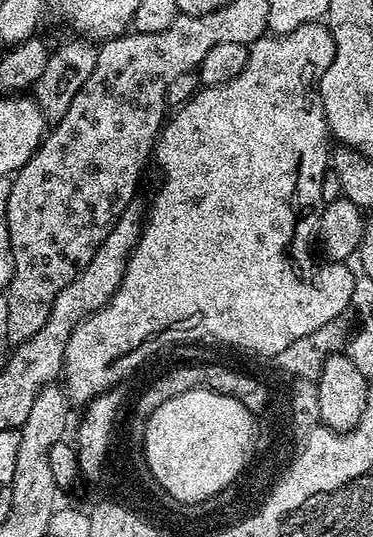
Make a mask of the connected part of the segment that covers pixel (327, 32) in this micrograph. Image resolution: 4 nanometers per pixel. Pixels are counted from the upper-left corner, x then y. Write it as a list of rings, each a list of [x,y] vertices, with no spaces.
[[[311,21],[309,25],[303,25],[289,33],[259,37],[248,46],[246,67],[242,67],[242,75],[238,75],[238,79],[230,79],[230,83],[201,88],[173,112],[176,113],[173,117],[171,114],[167,118],[154,146],[154,161],[160,164],[164,178],[161,179],[160,190],[152,201],[152,209],[150,205],[147,210],[144,229],[128,260],[126,275],[118,291],[110,299],[110,303],[106,303],[106,307],[94,311],[87,317],[74,331],[74,335],[70,335],[70,343],[66,343],[62,385],[73,402],[93,401],[113,385],[121,384],[128,379],[124,377],[130,376],[151,353],[169,347],[175,338],[219,338],[264,350],[265,358],[272,359],[296,339],[310,335],[319,328],[331,326],[332,320],[342,316],[347,311],[348,305],[350,309],[354,301],[357,274],[348,270],[349,266],[344,263],[316,265],[311,251],[308,250],[311,245],[314,245],[314,238],[317,236],[320,224],[320,212],[326,204],[322,199],[322,179],[330,169],[330,144],[328,145],[330,134],[328,120],[324,118],[320,84],[322,75],[326,75],[335,54],[332,30],[320,21]]]

